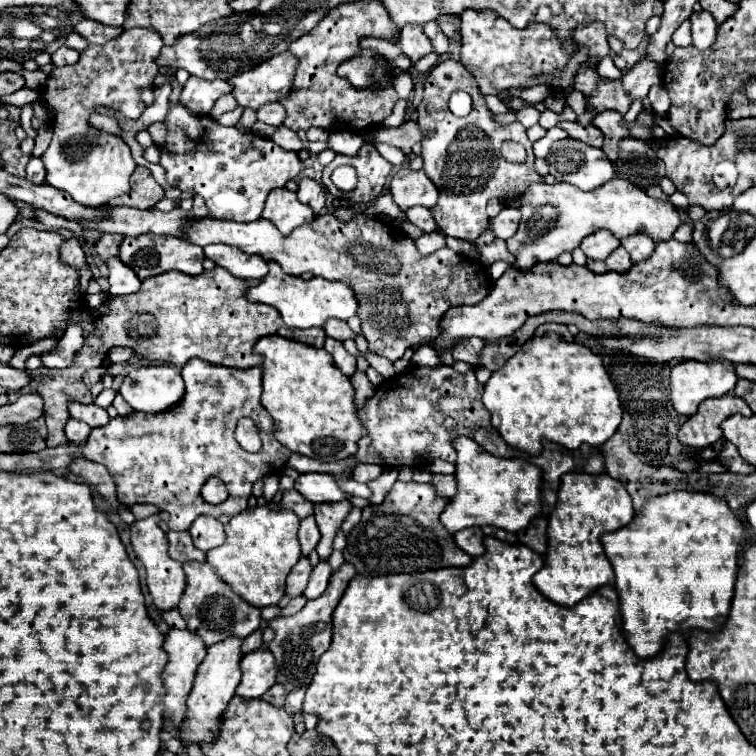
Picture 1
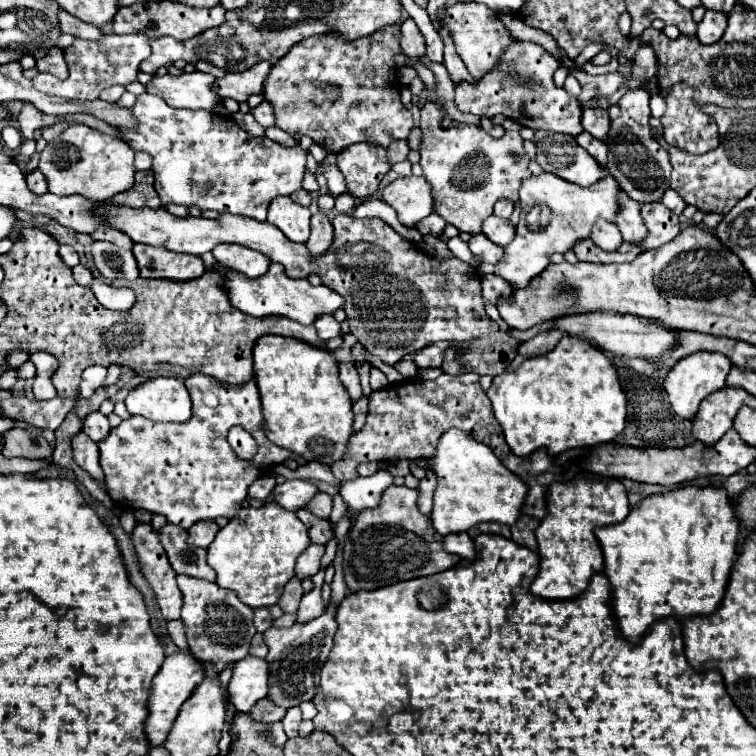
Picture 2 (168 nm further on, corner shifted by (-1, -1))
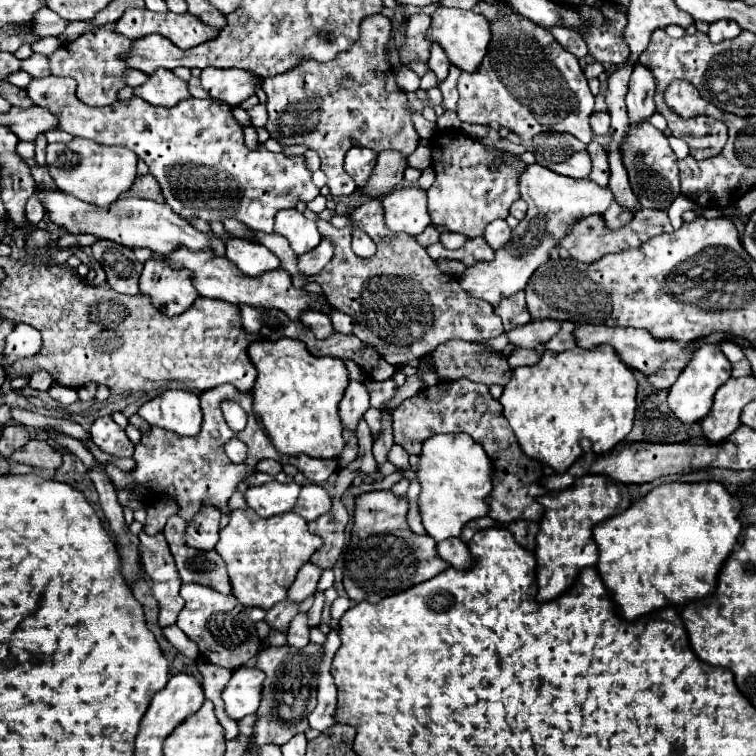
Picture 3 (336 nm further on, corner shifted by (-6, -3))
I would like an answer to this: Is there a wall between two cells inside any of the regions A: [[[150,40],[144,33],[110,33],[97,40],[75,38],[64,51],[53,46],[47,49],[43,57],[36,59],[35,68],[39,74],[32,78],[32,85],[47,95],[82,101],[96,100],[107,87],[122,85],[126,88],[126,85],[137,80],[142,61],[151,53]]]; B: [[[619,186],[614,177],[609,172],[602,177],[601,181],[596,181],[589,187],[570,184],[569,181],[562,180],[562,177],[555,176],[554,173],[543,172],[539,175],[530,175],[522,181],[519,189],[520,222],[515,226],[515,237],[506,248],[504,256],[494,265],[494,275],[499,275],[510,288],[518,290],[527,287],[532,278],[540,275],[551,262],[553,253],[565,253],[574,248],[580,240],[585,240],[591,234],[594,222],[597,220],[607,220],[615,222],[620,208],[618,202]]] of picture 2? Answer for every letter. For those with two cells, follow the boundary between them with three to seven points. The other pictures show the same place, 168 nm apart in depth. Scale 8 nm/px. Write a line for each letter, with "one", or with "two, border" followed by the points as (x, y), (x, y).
A: two, border (64, 51), (63, 56), (68, 71), (66, 78), (60, 79), (48, 72), (39, 72)
B: one

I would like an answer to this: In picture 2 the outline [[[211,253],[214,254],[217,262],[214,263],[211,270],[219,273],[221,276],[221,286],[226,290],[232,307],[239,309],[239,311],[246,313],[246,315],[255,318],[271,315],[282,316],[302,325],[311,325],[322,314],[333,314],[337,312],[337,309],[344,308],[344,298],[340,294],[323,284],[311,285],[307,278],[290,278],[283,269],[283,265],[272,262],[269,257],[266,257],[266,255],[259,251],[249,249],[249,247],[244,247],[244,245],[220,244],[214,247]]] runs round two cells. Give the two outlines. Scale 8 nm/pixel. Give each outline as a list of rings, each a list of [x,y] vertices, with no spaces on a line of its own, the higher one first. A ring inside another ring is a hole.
[[[220,244],[211,252],[217,264],[223,265],[233,272],[242,273],[251,280],[267,273],[271,259],[263,253],[237,244]]]
[[[272,262],[268,268],[267,273],[253,280],[217,263],[214,263],[211,270],[221,276],[221,286],[226,290],[232,307],[255,318],[275,315],[287,317],[302,325],[311,325],[322,314],[333,314],[337,309],[344,308],[344,298],[326,285],[314,286],[307,278],[290,278],[283,265],[276,262]]]

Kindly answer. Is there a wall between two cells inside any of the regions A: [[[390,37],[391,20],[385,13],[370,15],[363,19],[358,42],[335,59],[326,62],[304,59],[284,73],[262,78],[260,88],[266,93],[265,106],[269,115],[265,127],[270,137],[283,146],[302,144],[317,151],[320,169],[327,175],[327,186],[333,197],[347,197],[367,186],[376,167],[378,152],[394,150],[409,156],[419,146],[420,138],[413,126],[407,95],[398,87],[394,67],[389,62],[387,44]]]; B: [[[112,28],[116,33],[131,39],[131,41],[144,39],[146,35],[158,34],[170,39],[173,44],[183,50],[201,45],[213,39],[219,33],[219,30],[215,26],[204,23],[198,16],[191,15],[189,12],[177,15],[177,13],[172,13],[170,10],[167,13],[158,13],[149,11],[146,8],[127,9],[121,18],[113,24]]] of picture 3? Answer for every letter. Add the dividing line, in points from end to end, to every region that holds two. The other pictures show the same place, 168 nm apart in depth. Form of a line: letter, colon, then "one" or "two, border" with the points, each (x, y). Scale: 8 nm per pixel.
A: two, border (377, 152), (365, 146), (353, 146), (345, 153), (343, 168), (358, 187)
B: one

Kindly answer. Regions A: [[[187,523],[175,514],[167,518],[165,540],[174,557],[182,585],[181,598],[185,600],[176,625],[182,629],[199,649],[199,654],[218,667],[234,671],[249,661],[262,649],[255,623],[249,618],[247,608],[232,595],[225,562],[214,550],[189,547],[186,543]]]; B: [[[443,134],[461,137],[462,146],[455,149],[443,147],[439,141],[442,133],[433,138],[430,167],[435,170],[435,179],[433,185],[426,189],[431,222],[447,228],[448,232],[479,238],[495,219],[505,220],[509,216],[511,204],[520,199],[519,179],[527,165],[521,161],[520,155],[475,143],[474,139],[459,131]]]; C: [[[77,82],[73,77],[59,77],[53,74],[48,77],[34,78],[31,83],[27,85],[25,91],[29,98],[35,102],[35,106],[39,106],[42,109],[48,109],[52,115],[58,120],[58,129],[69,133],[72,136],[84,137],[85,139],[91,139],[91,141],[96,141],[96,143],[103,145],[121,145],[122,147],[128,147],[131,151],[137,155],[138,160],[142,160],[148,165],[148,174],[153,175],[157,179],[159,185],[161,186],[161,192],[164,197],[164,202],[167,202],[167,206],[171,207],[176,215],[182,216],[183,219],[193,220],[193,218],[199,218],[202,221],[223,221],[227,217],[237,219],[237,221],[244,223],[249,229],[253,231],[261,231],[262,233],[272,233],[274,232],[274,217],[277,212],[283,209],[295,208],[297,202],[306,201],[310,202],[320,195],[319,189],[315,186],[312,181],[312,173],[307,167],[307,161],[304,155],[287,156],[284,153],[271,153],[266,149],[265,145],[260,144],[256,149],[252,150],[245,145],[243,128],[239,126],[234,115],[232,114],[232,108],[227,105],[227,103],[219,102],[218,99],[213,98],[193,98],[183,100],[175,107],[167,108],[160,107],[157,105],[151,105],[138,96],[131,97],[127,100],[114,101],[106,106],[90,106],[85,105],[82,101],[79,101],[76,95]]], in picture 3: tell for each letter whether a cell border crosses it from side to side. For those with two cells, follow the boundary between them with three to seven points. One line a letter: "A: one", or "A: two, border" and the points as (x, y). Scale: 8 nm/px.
A: two, border (182, 584), (185, 582), (199, 582), (225, 594), (231, 594)
B: one
C: one

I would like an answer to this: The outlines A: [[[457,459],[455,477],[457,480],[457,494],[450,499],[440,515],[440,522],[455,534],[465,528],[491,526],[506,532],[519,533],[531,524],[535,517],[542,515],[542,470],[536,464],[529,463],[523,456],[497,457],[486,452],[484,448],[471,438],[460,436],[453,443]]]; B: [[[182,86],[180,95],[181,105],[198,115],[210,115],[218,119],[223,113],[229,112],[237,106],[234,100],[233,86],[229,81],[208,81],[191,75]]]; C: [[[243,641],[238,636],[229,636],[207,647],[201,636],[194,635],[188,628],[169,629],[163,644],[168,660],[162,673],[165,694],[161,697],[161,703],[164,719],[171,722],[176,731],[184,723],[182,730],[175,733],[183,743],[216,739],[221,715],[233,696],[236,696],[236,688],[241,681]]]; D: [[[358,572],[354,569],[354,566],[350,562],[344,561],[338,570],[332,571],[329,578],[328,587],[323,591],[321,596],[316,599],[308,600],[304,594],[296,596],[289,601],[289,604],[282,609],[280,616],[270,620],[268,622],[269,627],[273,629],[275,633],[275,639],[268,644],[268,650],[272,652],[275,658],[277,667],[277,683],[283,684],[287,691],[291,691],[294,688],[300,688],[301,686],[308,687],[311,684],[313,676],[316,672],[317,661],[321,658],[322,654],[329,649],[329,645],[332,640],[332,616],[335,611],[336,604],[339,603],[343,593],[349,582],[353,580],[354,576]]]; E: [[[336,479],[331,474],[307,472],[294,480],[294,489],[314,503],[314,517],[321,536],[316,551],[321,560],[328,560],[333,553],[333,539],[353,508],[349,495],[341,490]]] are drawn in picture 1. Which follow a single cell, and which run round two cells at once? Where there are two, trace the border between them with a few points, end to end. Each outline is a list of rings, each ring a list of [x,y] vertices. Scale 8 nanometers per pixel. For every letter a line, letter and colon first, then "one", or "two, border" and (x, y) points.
A: one
B: two, border (232, 93), (222, 95), (212, 105), (209, 113)
C: two, border (208, 647), (205, 650), (203, 659), (196, 668), (192, 687), (186, 698), (184, 722)
D: two, border (308, 601), (296, 612), (290, 615), (280, 615)
E: two, border (348, 499), (344, 498), (338, 501), (314, 504)

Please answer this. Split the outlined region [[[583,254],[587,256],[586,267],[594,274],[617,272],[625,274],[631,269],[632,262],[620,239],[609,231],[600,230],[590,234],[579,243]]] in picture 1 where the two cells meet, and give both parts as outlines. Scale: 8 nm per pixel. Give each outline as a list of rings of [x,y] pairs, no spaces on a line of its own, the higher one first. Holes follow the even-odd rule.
[[[600,230],[581,240],[578,247],[588,259],[602,261],[619,245],[621,245],[620,239],[609,231]]]
[[[619,245],[605,260],[593,261],[588,259],[586,267],[594,272],[594,274],[605,274],[605,272],[617,272],[625,274],[631,269],[632,262],[627,250],[622,245]]]

